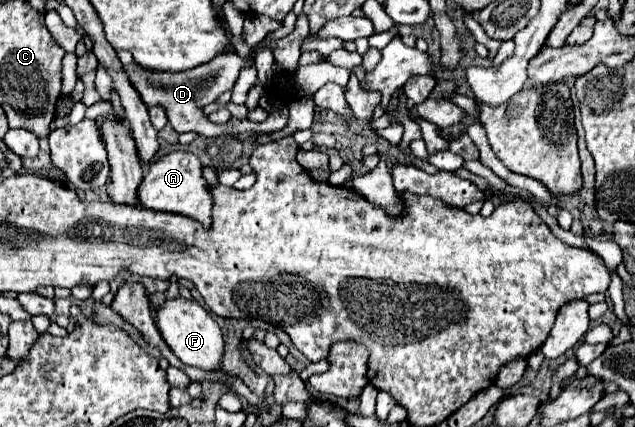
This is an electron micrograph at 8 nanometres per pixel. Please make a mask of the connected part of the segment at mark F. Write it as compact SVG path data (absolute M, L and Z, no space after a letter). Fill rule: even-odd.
M181 296L169 298L157 310L157 328L175 356L189 366L201 370L221 370L225 356L225 342L219 324L209 316L209 312L197 300L183 300Z

